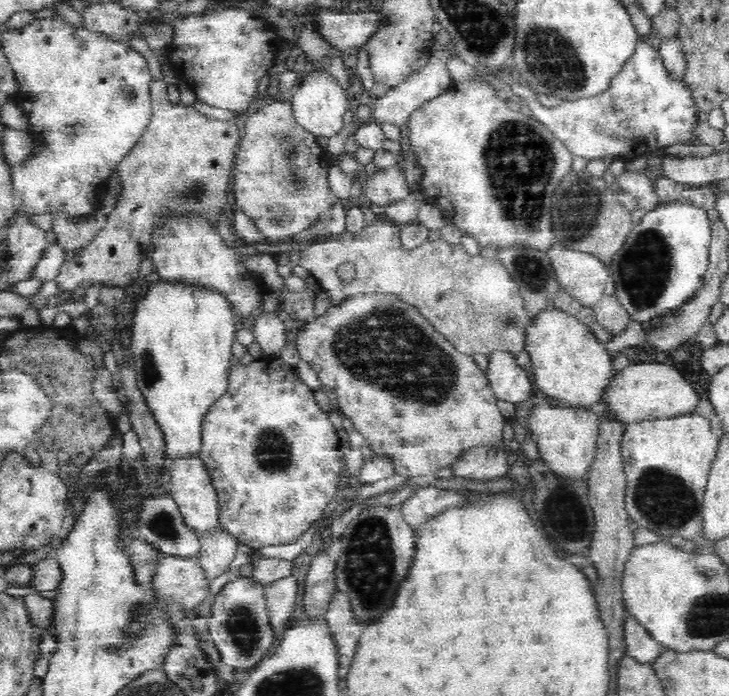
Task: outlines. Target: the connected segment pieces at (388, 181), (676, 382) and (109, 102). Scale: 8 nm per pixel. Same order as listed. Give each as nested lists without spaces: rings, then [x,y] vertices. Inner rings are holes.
[[[396,163],[390,166],[376,166],[372,176],[361,172],[360,179],[364,196],[375,205],[387,207],[412,193],[404,171]]]
[[[631,363],[627,368],[614,371],[608,381],[598,406],[603,408],[602,416],[624,426],[641,420],[678,416],[682,412],[695,410],[698,405],[698,398],[691,382],[676,367],[668,364]]]
[[[47,13],[39,14],[18,30],[2,30],[1,47],[18,81],[18,90],[10,95],[10,103],[22,109],[26,132],[32,141],[26,158],[18,164],[8,164],[15,214],[50,214],[53,222],[64,217],[70,223],[95,215],[100,211],[103,190],[113,170],[151,122],[152,74],[146,58],[125,41],[84,27],[75,28],[74,24]]]

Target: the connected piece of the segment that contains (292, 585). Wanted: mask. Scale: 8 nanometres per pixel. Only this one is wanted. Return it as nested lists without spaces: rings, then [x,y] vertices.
[[[292,575],[273,582],[269,587],[263,587],[268,609],[268,623],[272,627],[274,636],[284,632],[292,616],[296,594],[298,594],[296,588],[296,577]]]

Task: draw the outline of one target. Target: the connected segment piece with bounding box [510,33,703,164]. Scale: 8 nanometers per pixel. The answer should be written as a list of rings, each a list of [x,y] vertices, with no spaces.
[[[654,33],[644,39],[637,37],[630,58],[626,58],[606,88],[594,96],[563,100],[558,106],[544,106],[537,99],[537,93],[516,74],[510,81],[510,90],[527,102],[532,116],[554,133],[573,155],[588,161],[614,156],[625,164],[674,144],[702,146],[702,139],[696,133],[701,110],[693,90],[684,78],[669,71],[657,45]]]

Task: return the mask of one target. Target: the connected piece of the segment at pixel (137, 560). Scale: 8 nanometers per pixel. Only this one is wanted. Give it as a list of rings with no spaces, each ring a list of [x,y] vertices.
[[[135,539],[125,548],[128,556],[131,556],[131,562],[137,572],[137,581],[142,584],[152,583],[153,578],[157,575],[161,560],[166,554],[154,548],[144,539]]]

